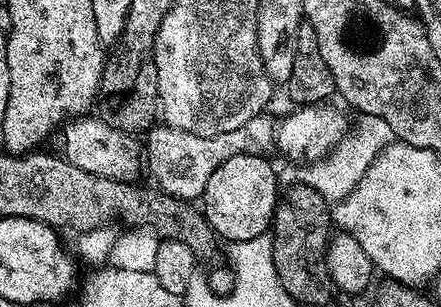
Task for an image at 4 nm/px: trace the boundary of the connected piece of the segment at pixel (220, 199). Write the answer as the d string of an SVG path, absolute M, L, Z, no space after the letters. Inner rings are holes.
M259 153L234 155L234 159L226 159L226 163L222 163L222 167L218 167L218 171L214 171L214 175L210 175L210 183L206 183L204 188L202 212L208 220L208 226L212 228L213 234L217 238L225 237L225 242L231 243L262 237L269 232L272 217L276 214L278 189L276 193L276 173L272 170L268 159L267 156Z

